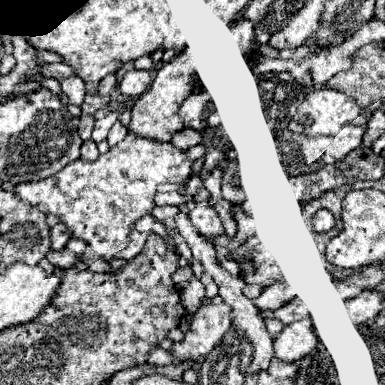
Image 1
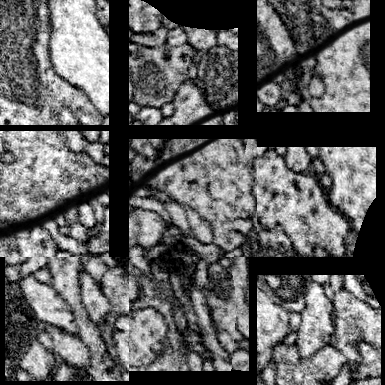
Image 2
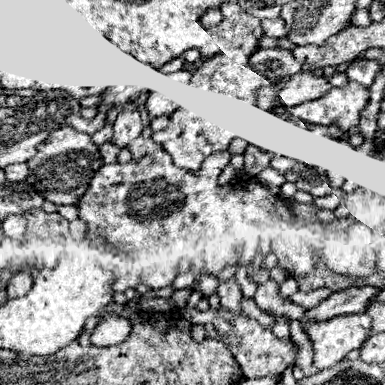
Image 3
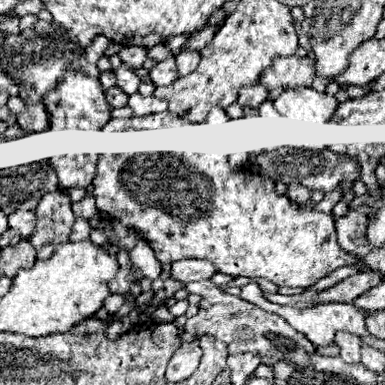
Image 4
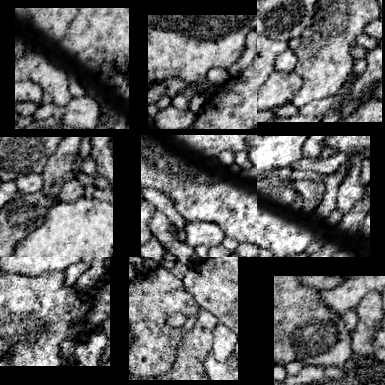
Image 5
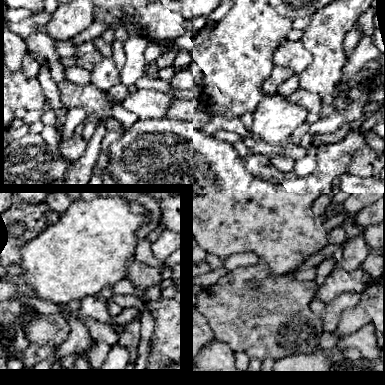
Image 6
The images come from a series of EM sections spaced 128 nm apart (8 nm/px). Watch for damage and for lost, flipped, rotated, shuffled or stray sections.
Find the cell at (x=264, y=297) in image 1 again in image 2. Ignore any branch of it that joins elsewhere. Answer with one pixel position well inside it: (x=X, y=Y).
(x=96, y=305)

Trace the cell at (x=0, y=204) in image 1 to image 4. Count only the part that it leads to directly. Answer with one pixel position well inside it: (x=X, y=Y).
(x=55, y=216)

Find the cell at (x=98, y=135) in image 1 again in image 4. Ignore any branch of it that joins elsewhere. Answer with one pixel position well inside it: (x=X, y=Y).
(x=129, y=81)

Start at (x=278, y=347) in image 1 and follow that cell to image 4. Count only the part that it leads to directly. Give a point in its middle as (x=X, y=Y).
(x=317, y=324)

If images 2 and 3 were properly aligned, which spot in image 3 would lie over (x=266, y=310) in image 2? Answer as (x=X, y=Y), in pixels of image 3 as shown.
(x=299, y=89)

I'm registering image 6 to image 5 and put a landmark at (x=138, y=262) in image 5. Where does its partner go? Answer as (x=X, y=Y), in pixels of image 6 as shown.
(x=138, y=287)

